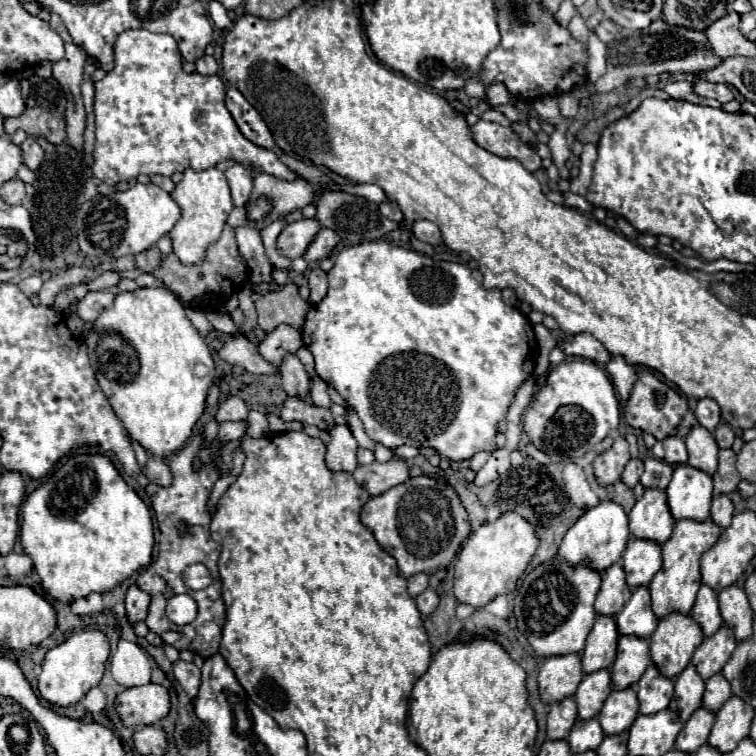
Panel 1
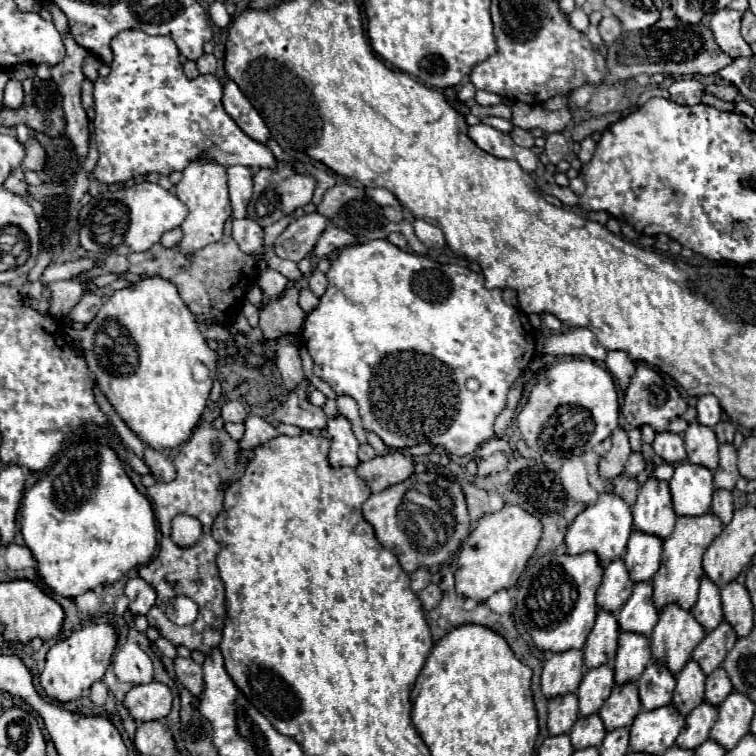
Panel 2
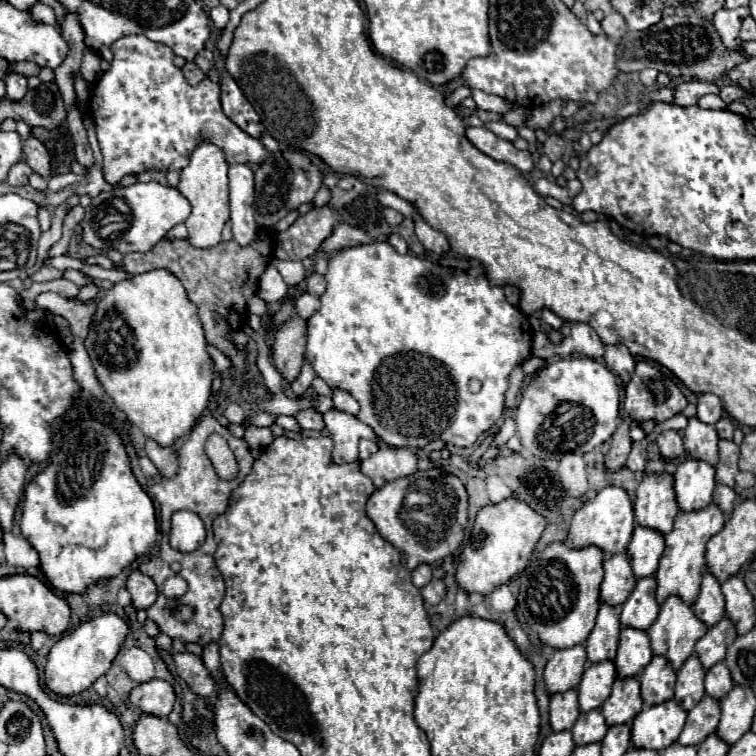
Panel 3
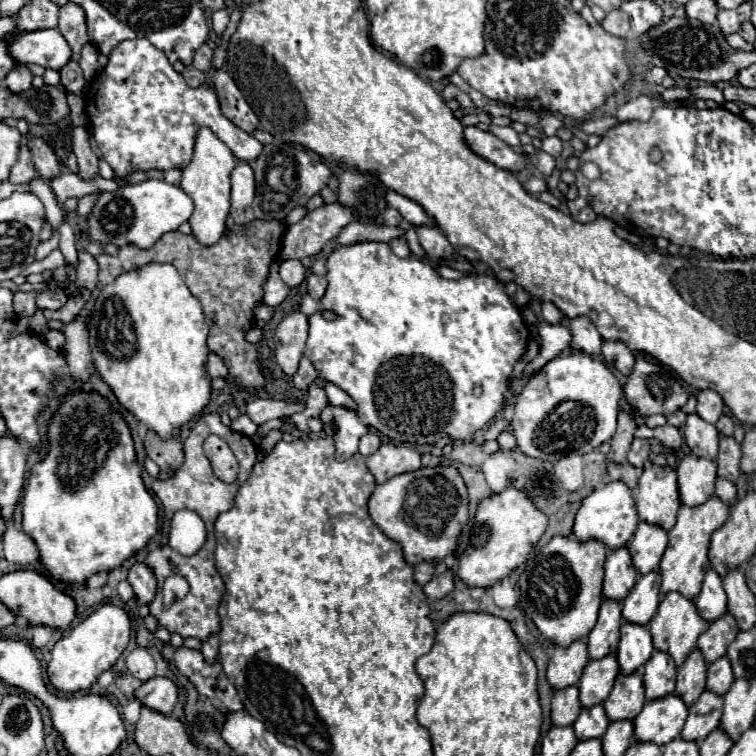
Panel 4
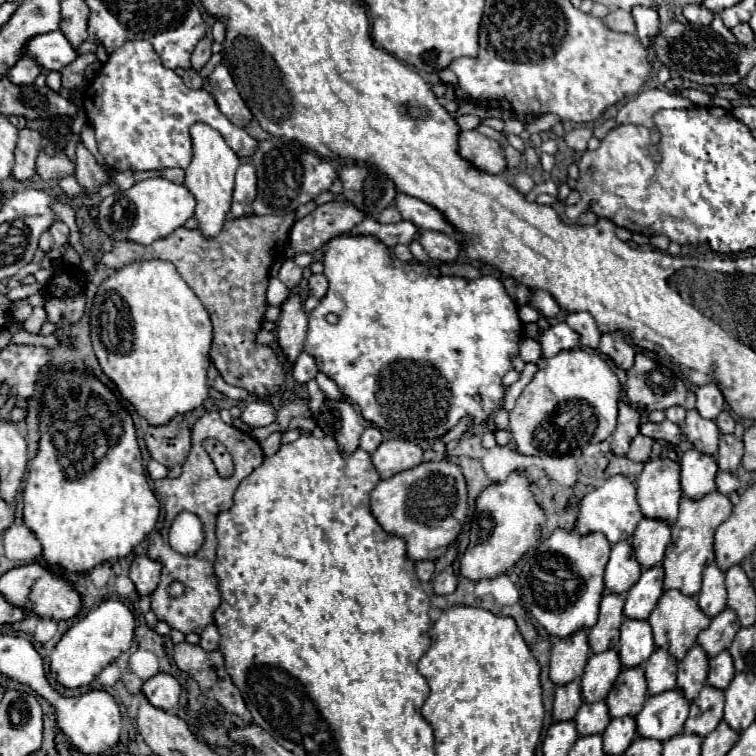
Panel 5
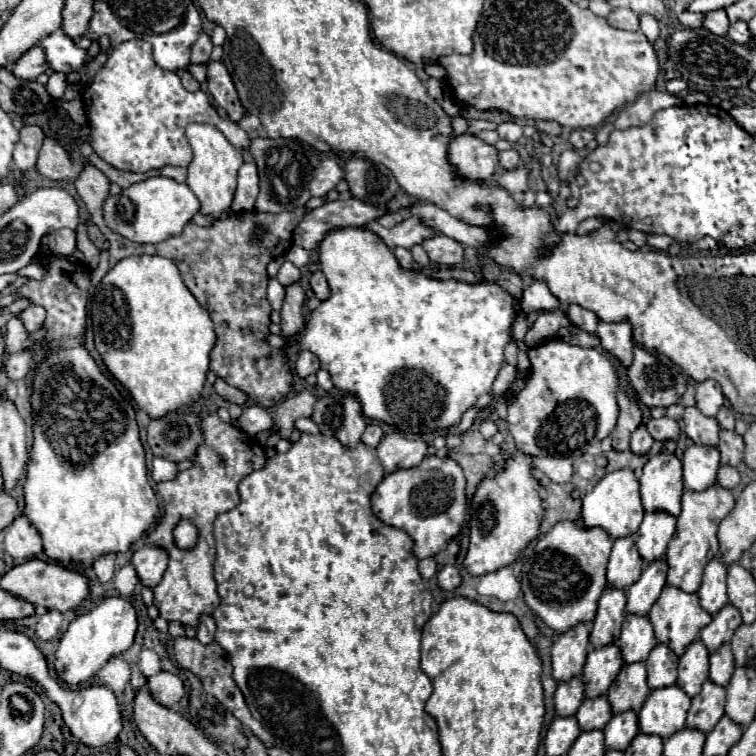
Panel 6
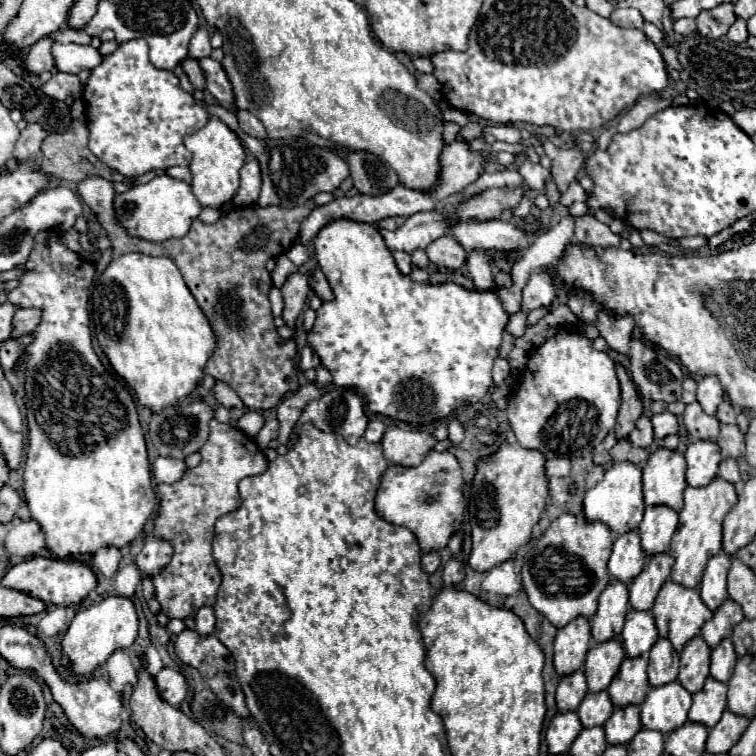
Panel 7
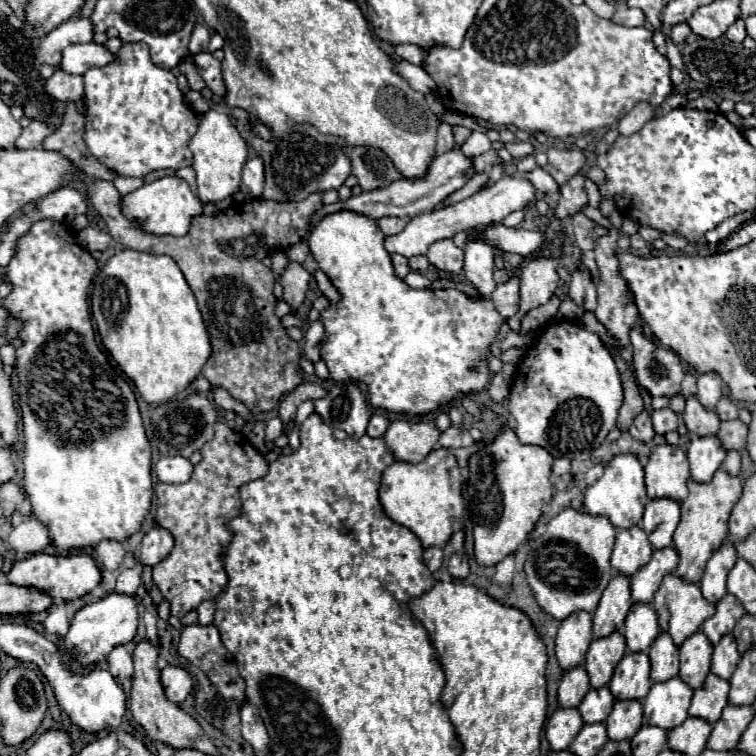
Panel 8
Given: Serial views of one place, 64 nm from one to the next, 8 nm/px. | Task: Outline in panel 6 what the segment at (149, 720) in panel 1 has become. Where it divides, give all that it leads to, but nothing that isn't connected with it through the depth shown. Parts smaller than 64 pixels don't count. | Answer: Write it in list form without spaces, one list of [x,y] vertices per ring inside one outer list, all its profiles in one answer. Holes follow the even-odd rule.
[[[164,670],[158,672],[156,676],[148,678],[148,690],[150,690],[152,698],[166,708],[176,708],[176,704],[184,696],[182,680],[170,672],[164,672]]]

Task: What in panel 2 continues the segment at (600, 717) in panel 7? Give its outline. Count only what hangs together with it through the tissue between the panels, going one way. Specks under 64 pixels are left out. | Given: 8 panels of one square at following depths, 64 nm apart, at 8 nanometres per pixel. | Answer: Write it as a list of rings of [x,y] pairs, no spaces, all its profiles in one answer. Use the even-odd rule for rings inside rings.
[[[592,714],[586,718],[580,716],[570,732],[570,740],[572,740],[574,750],[584,750],[590,746],[598,748],[602,744],[604,736],[606,736],[606,730],[604,730],[604,724],[598,714]]]

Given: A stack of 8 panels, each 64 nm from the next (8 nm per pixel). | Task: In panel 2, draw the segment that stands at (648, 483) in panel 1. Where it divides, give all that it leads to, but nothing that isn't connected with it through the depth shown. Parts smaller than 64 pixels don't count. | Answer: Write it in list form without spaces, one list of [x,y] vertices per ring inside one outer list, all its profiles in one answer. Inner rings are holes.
[[[660,462],[660,464],[654,464],[654,468],[650,470],[648,478],[654,478],[654,480],[670,480],[672,478],[672,472],[674,472],[674,466],[668,464],[668,462]]]

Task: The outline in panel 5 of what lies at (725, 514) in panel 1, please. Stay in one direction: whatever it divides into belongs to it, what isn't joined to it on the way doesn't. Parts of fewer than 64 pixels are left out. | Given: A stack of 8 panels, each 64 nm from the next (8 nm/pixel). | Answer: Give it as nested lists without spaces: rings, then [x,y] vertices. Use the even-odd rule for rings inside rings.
[[[718,472],[718,476],[716,476],[716,490],[720,492],[720,494],[724,494],[724,496],[730,496],[732,492],[736,492],[738,490],[738,478],[736,478],[736,474],[730,474],[730,472]]]

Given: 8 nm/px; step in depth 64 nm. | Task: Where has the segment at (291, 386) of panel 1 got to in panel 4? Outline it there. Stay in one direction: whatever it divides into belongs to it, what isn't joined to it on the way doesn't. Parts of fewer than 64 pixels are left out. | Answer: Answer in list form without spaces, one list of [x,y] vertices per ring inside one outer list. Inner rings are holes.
[[[300,310],[290,312],[278,324],[274,358],[286,376],[294,376],[298,370],[298,362],[306,348],[306,336],[308,336],[308,318]]]

